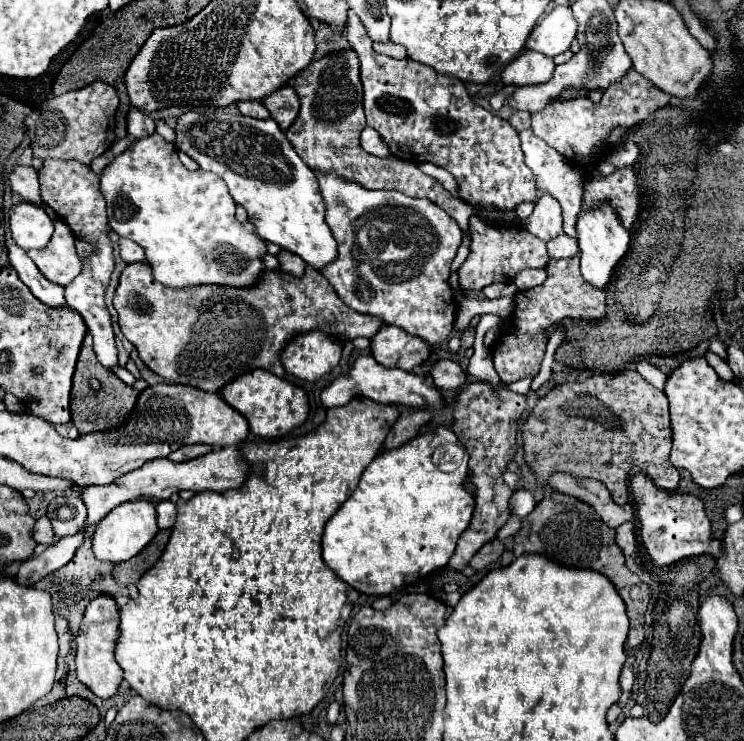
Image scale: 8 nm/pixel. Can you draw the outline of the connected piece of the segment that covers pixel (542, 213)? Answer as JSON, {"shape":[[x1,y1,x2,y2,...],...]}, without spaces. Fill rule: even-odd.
{"shape":[[550,194,540,196,534,212,524,220,524,228,540,240,550,240,562,234,562,210,558,200]]}

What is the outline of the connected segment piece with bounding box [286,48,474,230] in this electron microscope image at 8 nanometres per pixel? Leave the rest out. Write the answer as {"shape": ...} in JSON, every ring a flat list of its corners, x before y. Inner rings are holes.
{"shape":[[354,48,336,50,320,60,314,60,306,70,302,70,302,74,298,74,298,78,290,80,288,84,300,98,300,112,294,124,286,130,286,138,312,170,336,172,368,190,396,190,412,198,426,198,456,218,462,230,468,230,468,218,474,210,466,206,466,202,450,196,434,178,422,174,414,162,406,162,396,156,379,158,362,150,360,134,366,128,366,120,362,106,360,60]]}

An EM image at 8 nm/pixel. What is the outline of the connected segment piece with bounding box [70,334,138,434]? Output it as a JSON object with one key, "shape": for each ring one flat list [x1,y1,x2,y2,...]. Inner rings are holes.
{"shape":[[86,334,78,362,76,362,76,372,72,378,72,394,70,394,72,422,78,428,78,432,88,434,94,430,110,430,110,428,124,424,130,410,136,404,136,398,138,398,138,392,132,386,124,384,112,370,102,370,102,366,98,366,96,354,92,350,92,338,90,338,90,334],[90,378,96,378,100,382,100,390,92,390,92,386,88,382]]}

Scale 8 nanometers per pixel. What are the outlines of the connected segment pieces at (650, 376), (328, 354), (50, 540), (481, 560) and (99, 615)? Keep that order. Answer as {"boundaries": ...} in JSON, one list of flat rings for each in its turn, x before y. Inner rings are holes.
{"boundaries":[[[638,360,638,362,634,364,634,368,636,368,636,372,638,372,642,378,646,378,652,386,658,388,658,390,664,390,667,375,654,366,654,364,650,364,648,360]],[[310,332,290,340,282,352,282,364,296,378,314,382,338,364,340,352,342,346,338,340,320,332]],[[42,516,36,526,34,526,34,540,38,544,44,544,44,546,50,546,54,544,54,532,52,532,52,526,50,526,50,520,46,516]],[[496,538,496,540,492,540,492,542,488,542,488,544,484,544,476,554,474,554,474,558,470,560,470,568,474,568,474,570,484,570,488,564,492,564,492,562,496,562,498,558,500,558,500,554,504,552,504,544]],[[110,596,94,598,84,610,84,618,82,618,82,624,80,624,80,634,76,638,76,642,78,642,76,676,82,684,86,684,102,700,112,698,118,692,120,682,124,678,122,668,118,666,118,662,114,658,118,632,120,632,120,610,118,610,114,598,110,598]]]}

